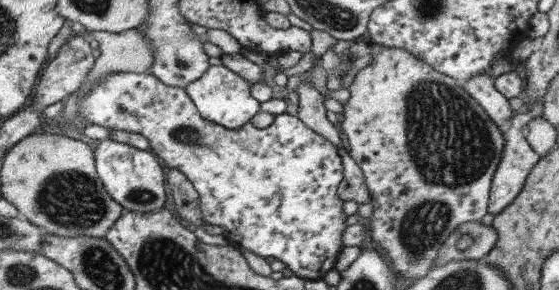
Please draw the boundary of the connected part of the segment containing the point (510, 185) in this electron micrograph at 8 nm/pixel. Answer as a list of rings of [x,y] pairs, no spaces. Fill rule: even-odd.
[[[538,99],[533,104],[532,108],[526,113],[518,113],[511,117],[510,127],[504,132],[504,145],[502,148],[502,156],[500,156],[500,162],[492,174],[492,181],[490,184],[488,199],[487,199],[487,212],[493,215],[497,215],[502,212],[504,207],[518,195],[530,169],[534,167],[534,164],[541,158],[530,148],[530,144],[526,142],[526,138],[523,135],[523,129],[527,123],[536,116],[541,116],[543,100]]]

